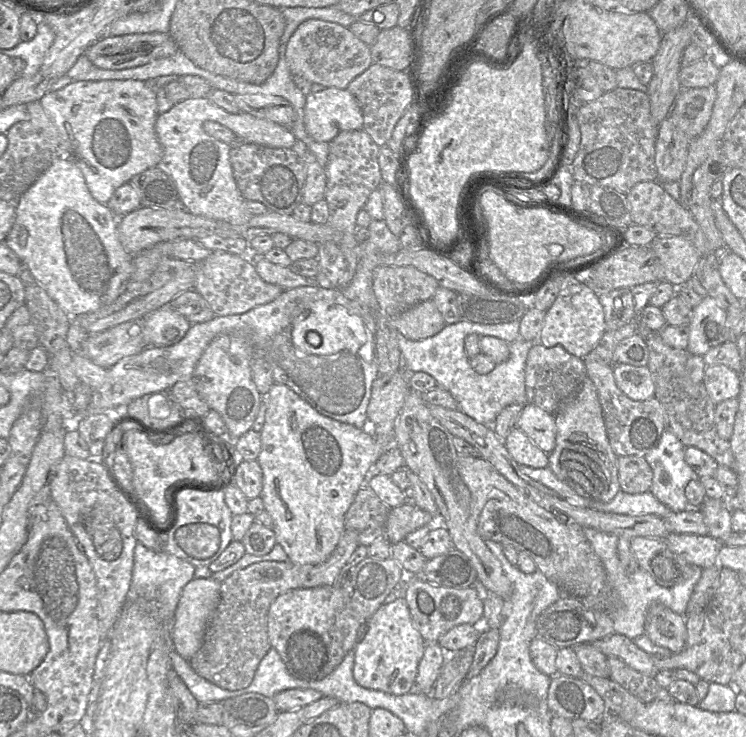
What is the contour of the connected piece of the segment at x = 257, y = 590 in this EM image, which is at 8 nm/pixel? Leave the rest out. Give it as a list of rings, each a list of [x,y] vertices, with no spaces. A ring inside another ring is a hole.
[[[345,529],[337,546],[330,556],[318,564],[298,564],[291,561],[263,561],[251,564],[233,572],[221,582],[220,597],[212,613],[203,636],[200,649],[189,660],[192,669],[204,679],[227,690],[239,690],[247,687],[253,679],[255,671],[271,648],[267,635],[267,614],[272,602],[281,594],[303,588],[315,588],[334,585],[342,567],[348,562],[358,547],[359,531]]]

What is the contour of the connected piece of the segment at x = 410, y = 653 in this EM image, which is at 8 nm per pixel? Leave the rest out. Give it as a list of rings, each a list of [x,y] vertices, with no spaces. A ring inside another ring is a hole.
[[[399,596],[385,602],[366,622],[354,647],[354,680],[362,687],[392,695],[403,695],[415,689],[419,662],[426,641],[414,626],[406,600]]]

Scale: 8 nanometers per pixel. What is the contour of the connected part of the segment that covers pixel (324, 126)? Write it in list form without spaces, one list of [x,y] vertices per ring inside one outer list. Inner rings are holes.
[[[325,87],[306,96],[304,125],[315,141],[329,143],[341,132],[361,130],[363,113],[347,89]]]

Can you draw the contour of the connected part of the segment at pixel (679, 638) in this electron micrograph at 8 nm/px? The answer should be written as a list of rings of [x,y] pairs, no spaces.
[[[660,602],[649,605],[645,615],[644,634],[656,645],[669,649],[673,654],[681,652],[687,641],[685,616],[673,612]]]

